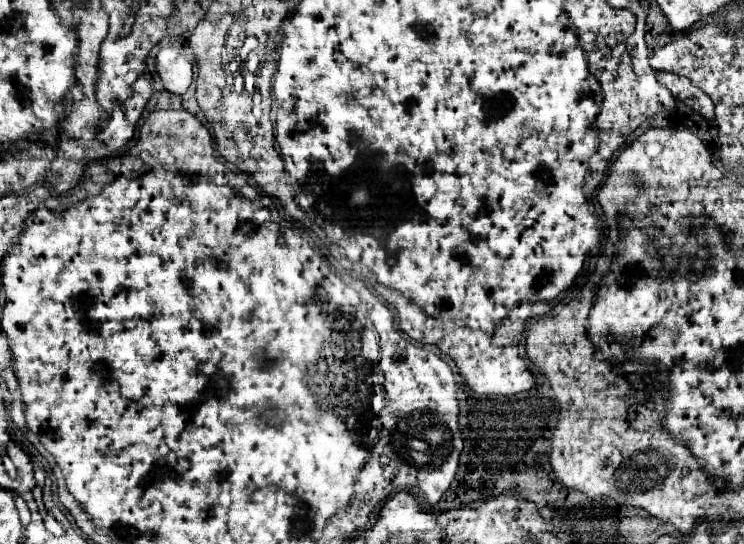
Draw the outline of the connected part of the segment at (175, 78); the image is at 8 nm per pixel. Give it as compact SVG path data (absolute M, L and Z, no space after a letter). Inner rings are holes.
M172 43L164 45L156 57L156 71L170 93L186 93L192 83L192 61Z

